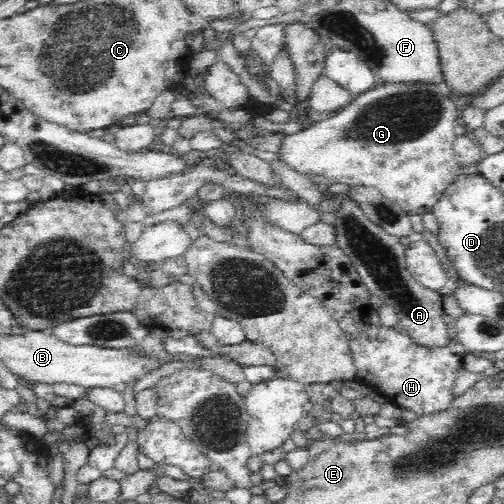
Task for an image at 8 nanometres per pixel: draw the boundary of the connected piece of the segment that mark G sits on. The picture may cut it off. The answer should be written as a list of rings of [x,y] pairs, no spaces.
[[[378,80],[378,84],[370,90],[354,96],[353,100],[345,104],[340,110],[334,111],[330,118],[321,121],[316,121],[309,127],[298,131],[294,134],[284,136],[282,140],[281,150],[278,152],[278,159],[288,165],[290,169],[302,174],[322,175],[331,179],[333,182],[348,184],[349,186],[368,186],[368,188],[378,188],[378,192],[385,196],[395,207],[400,207],[404,213],[408,215],[426,214],[433,212],[433,208],[442,198],[442,194],[446,192],[446,188],[456,180],[459,176],[460,165],[456,161],[454,155],[453,142],[457,137],[455,127],[460,119],[461,103],[456,100],[450,88],[442,82],[442,84],[429,84],[429,82],[400,82],[392,84]]]

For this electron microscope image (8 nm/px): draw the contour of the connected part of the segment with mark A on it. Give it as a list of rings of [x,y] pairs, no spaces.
[[[345,194],[340,202],[340,209],[332,213],[335,245],[354,263],[372,300],[392,306],[398,315],[397,327],[418,346],[434,348],[450,342],[447,324],[442,319],[444,297],[437,290],[421,285],[407,269],[405,252],[408,246],[402,245],[399,238],[368,219],[358,201]]]

